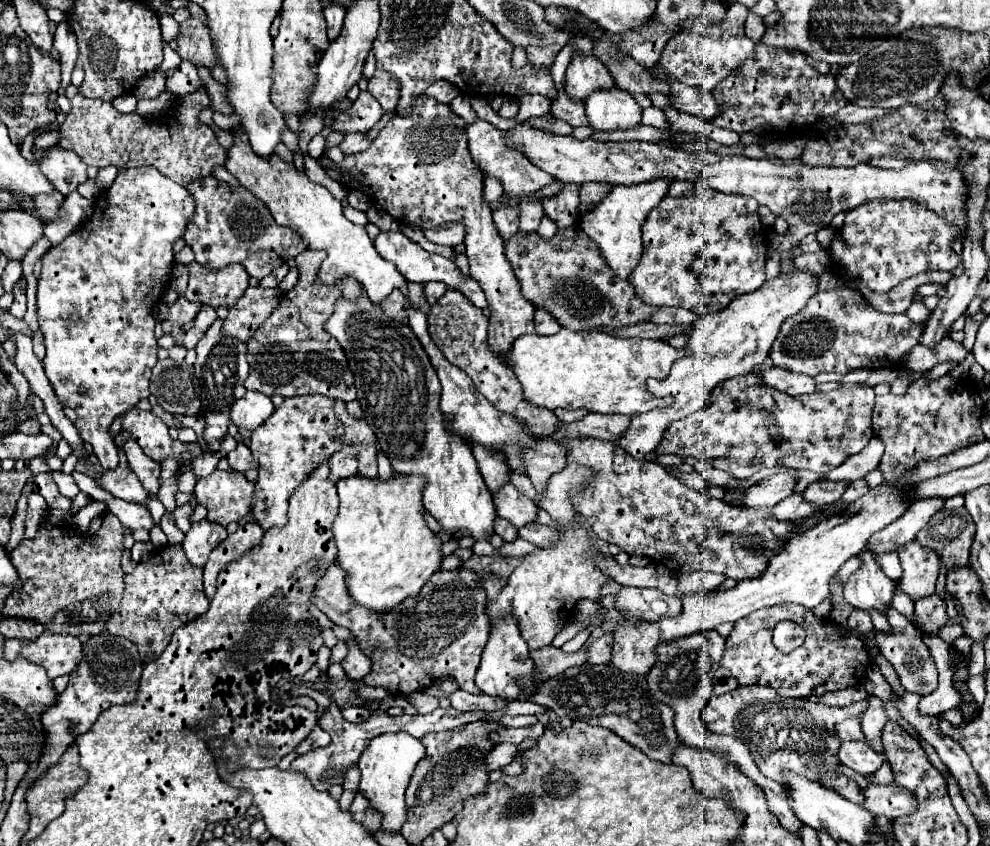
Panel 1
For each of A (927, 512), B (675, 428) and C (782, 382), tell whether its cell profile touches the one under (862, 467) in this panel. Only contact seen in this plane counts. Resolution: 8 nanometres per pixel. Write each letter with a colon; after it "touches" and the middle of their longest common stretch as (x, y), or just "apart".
A: apart
B: touches (852, 454)
C: apart

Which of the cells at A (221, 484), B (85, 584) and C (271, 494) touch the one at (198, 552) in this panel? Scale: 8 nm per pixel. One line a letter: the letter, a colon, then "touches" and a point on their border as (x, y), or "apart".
A: touches (216, 522)
B: apart
C: apart

